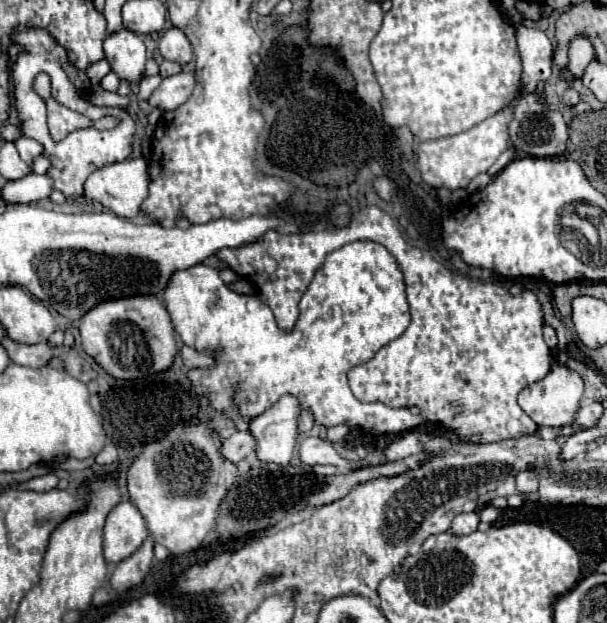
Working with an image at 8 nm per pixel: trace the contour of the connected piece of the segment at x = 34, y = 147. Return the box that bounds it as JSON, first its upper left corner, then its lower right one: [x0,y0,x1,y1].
[16,136,44,166]

